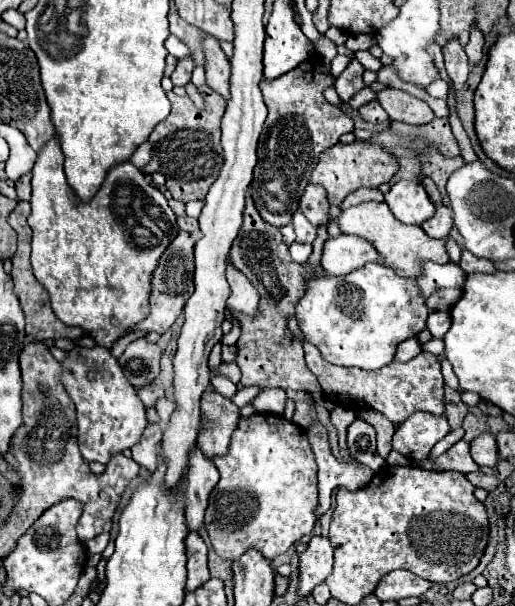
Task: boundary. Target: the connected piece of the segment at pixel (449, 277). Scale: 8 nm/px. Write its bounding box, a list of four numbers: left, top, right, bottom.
[415,262,465,300]

